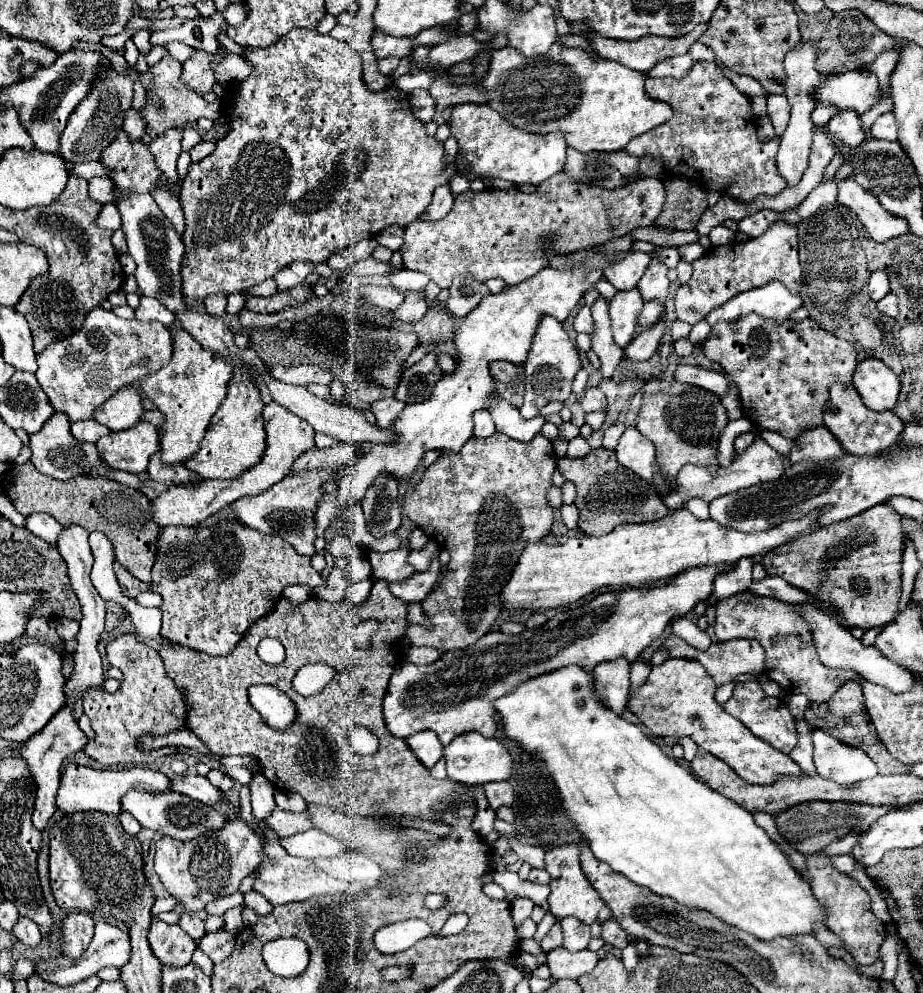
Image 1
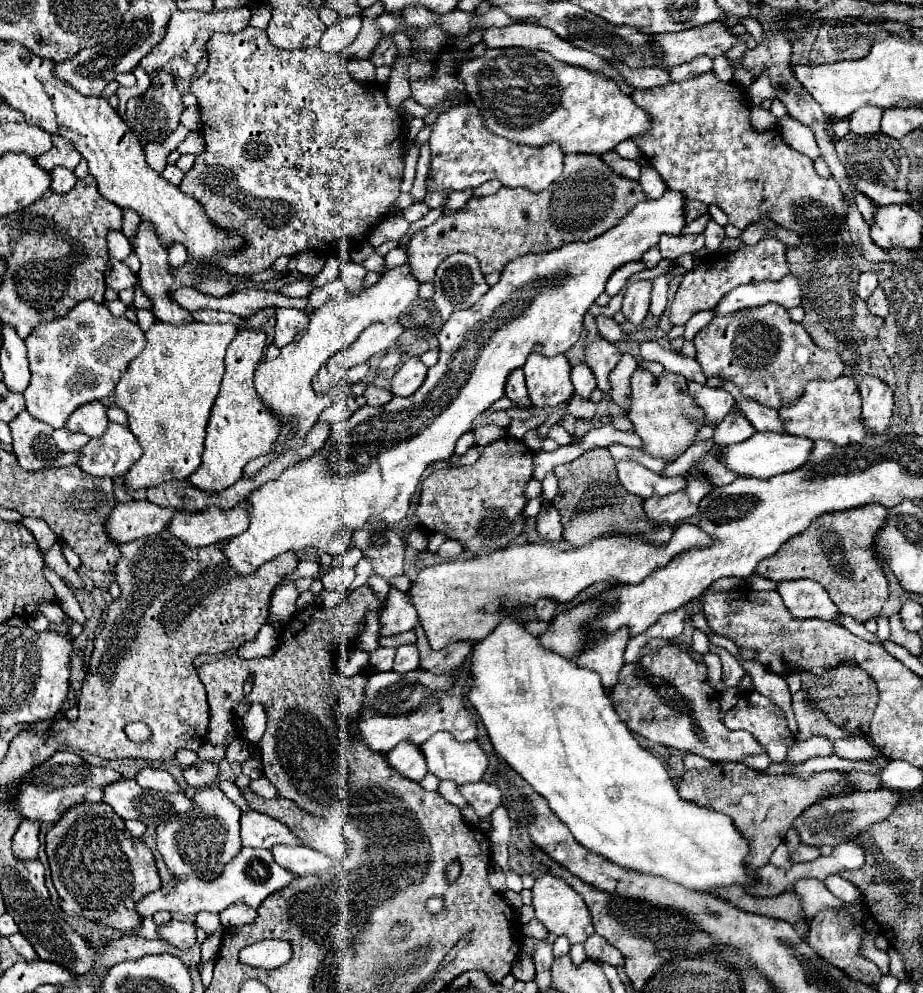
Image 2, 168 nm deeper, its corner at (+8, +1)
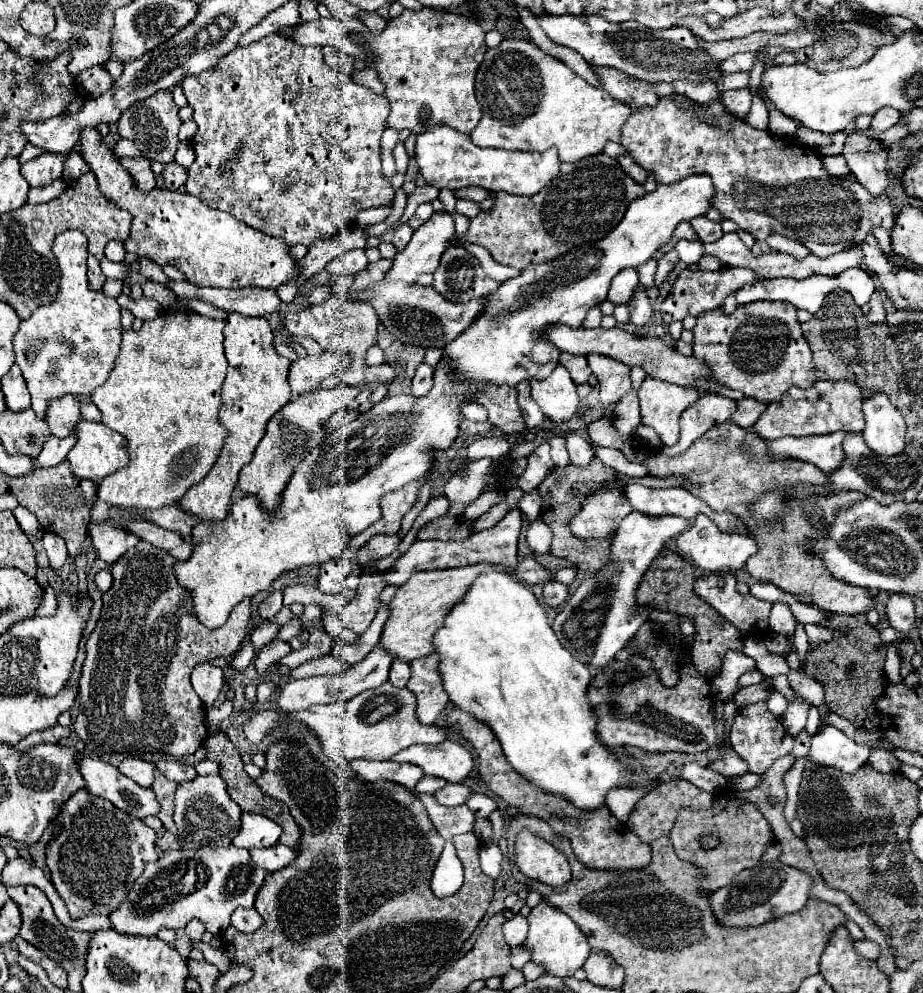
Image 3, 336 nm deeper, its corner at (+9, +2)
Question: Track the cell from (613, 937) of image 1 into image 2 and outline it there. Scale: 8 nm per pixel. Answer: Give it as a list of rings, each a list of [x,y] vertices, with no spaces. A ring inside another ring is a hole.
[[[599,934],[589,936],[589,940],[585,942],[585,954],[591,962],[605,962],[611,966],[623,964],[623,954],[617,952],[617,948],[613,948],[611,944],[607,944],[607,940],[603,940]]]

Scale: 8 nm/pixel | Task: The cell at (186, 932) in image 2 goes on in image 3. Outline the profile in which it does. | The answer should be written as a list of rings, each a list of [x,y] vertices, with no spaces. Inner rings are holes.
[[[190,921],[186,927],[184,927],[184,931],[186,931],[186,935],[192,939],[192,941],[200,941],[202,939],[202,935],[204,935],[204,927],[202,927],[202,923],[200,921]]]

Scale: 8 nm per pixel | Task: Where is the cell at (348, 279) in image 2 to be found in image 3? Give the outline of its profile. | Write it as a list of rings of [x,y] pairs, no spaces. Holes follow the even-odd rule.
[[[352,249],[348,253],[344,253],[340,259],[332,259],[332,263],[328,263],[326,271],[332,275],[332,277],[338,277],[338,275],[356,275],[358,271],[366,269],[368,265],[368,257],[364,253],[364,249]]]

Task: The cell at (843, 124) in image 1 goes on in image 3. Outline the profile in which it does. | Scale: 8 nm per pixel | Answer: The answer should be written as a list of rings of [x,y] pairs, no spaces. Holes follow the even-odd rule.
[[[882,107],[880,111],[876,111],[876,113],[872,115],[870,129],[874,129],[874,131],[882,133],[882,131],[890,129],[892,125],[896,125],[896,123],[900,121],[900,117],[902,117],[902,113],[900,113],[900,111],[894,111],[894,109],[890,109],[890,107]]]

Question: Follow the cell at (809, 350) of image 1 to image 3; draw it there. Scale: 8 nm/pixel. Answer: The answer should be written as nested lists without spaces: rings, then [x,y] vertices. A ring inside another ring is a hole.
[[[754,301],[740,305],[730,315],[722,311],[700,315],[694,327],[694,357],[706,363],[718,383],[740,389],[758,403],[780,399],[790,387],[804,389],[816,383],[812,351],[802,335],[796,309],[790,303]]]

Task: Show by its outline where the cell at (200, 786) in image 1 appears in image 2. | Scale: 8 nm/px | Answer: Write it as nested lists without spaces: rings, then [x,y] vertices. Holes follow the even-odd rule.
[[[149,766],[143,768],[143,770],[139,770],[137,776],[135,776],[135,780],[145,790],[149,790],[149,788],[159,790],[159,792],[177,792],[179,790],[177,782],[173,780],[173,776],[169,772],[157,770],[157,768],[149,768]]]

